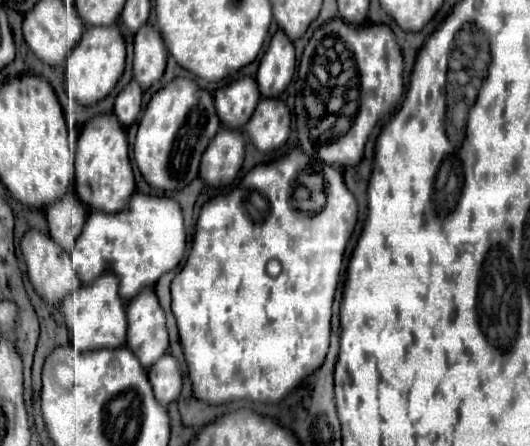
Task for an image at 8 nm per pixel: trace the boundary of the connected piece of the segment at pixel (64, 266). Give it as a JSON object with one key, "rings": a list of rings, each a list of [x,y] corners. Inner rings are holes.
{"rings":[[[28,230],[22,236],[20,250],[22,250],[24,262],[26,262],[26,268],[28,268],[28,278],[34,286],[34,290],[42,298],[50,300],[52,304],[58,304],[58,302],[62,304],[62,298],[80,286],[78,274],[74,272],[74,268],[70,264],[70,254],[62,252],[62,248],[58,248],[58,244],[54,244],[54,238],[50,234],[40,232],[40,230]]]}

